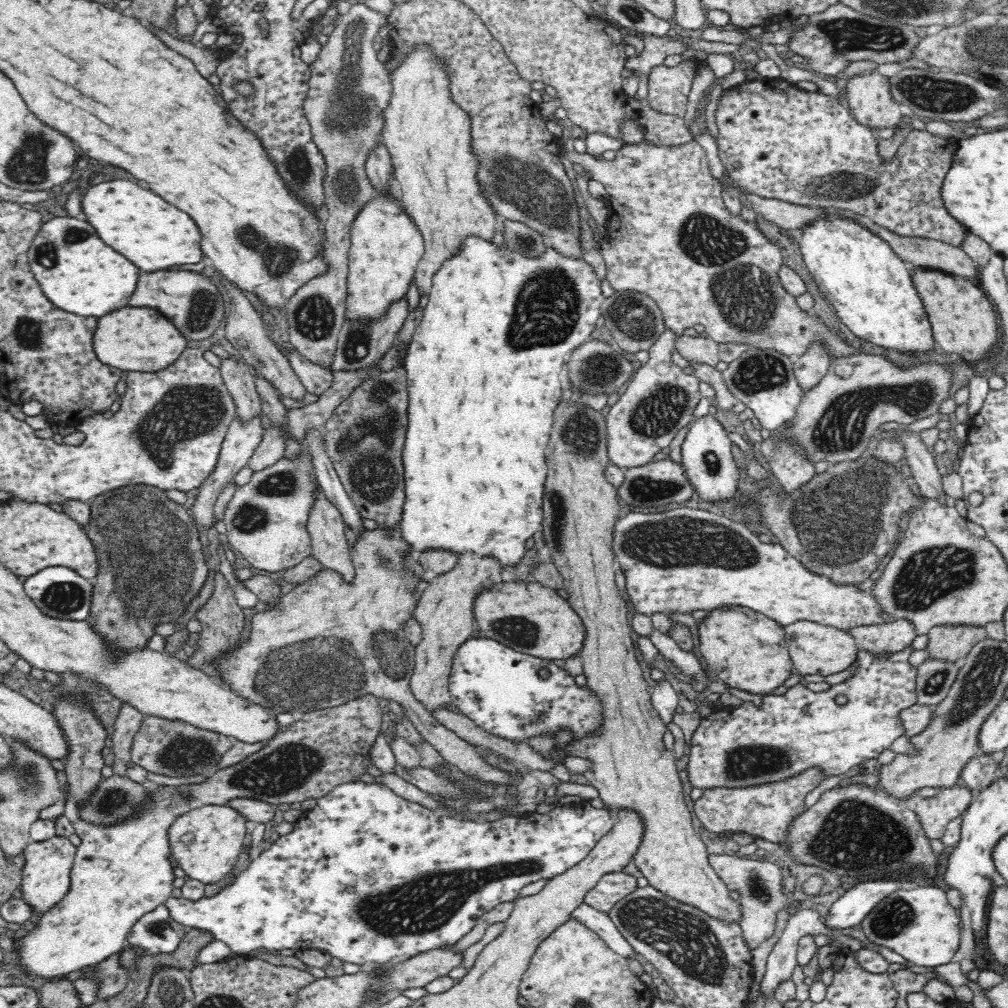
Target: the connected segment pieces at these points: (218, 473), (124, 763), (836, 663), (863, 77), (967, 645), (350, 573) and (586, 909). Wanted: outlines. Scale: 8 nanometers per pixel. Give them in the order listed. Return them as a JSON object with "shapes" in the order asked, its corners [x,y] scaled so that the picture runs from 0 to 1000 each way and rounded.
{"shapes":[[[[258,413],[253,416],[247,417],[245,420],[240,420],[238,416],[232,416],[232,419],[228,421],[226,429],[224,430],[222,438],[219,440],[218,450],[216,450],[216,456],[214,458],[214,464],[210,466],[210,470],[200,478],[200,481],[196,484],[196,494],[192,498],[192,502],[187,506],[188,512],[191,515],[192,524],[210,524],[212,520],[212,500],[216,496],[216,492],[222,483],[226,482],[226,479],[230,479],[232,473],[244,463],[247,454],[252,450],[252,446],[256,442],[258,437],[260,437],[260,431],[262,431],[262,425],[258,419]]],[[[123,697],[118,704],[111,729],[110,748],[107,753],[112,768],[125,771],[125,762],[131,755],[130,742],[133,729],[145,710],[135,702]]],[[[794,615],[782,619],[778,622],[778,625],[787,661],[790,662],[795,671],[814,669],[818,672],[822,669],[829,669],[839,665],[849,653],[851,646],[849,636],[837,624],[811,619],[802,615]]],[[[870,68],[864,71],[865,73],[855,72],[841,78],[841,111],[850,122],[861,128],[865,127],[863,130],[871,127],[888,128],[896,115],[893,104],[885,98],[881,90],[880,77]]],[[[925,623],[921,626],[919,641],[919,645],[923,647],[921,654],[948,657],[956,654],[964,642],[978,634],[977,623]]],[[[315,488],[315,502],[306,516],[306,529],[310,536],[310,552],[323,564],[335,567],[343,578],[352,572],[348,544],[337,508]]],[[[577,895],[573,901],[569,901],[565,907],[565,912],[571,912],[573,916],[577,916],[581,921],[594,927],[595,931],[615,948],[620,949],[620,951],[630,951],[631,944],[623,937],[623,934],[615,928],[609,914],[600,905],[595,905],[583,896]]]]}

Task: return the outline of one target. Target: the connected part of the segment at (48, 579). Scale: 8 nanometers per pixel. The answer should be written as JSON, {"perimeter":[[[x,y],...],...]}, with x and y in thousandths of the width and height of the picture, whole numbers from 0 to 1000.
{"perimeter":[[[48,563],[23,577],[25,588],[39,600],[46,610],[61,615],[83,615],[89,611],[92,596],[92,575],[79,571],[65,563]]]}

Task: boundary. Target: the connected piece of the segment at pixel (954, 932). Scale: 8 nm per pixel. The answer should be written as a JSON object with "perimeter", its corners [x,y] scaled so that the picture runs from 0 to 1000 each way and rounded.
{"perimeter":[[[925,876],[904,883],[893,881],[873,893],[851,921],[865,937],[891,944],[906,957],[940,956],[952,938],[952,909],[940,895],[938,886]]]}

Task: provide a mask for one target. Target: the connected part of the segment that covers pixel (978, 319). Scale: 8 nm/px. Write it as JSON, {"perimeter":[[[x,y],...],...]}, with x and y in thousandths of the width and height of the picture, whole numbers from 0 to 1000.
{"perimeter":[[[907,265],[904,273],[924,319],[928,341],[942,351],[950,351],[958,359],[976,355],[990,339],[990,312],[976,290],[957,275],[935,269]]]}

